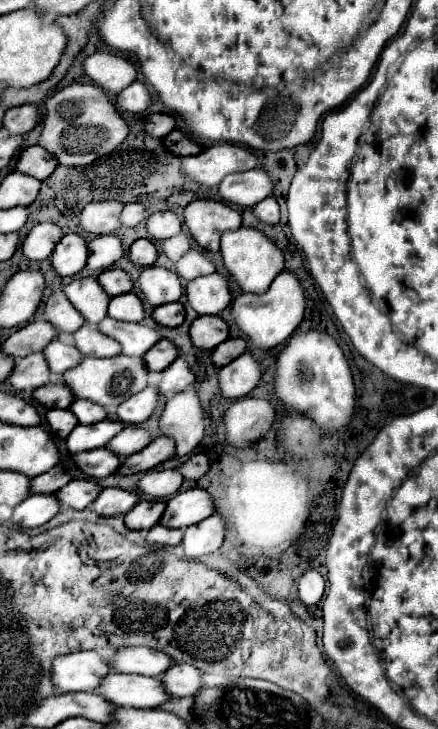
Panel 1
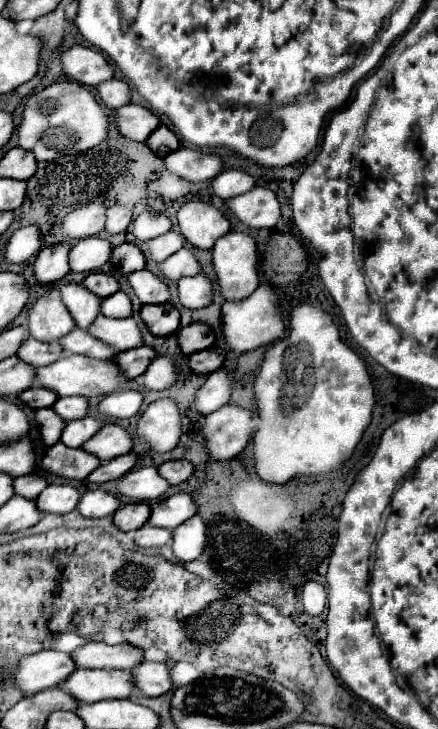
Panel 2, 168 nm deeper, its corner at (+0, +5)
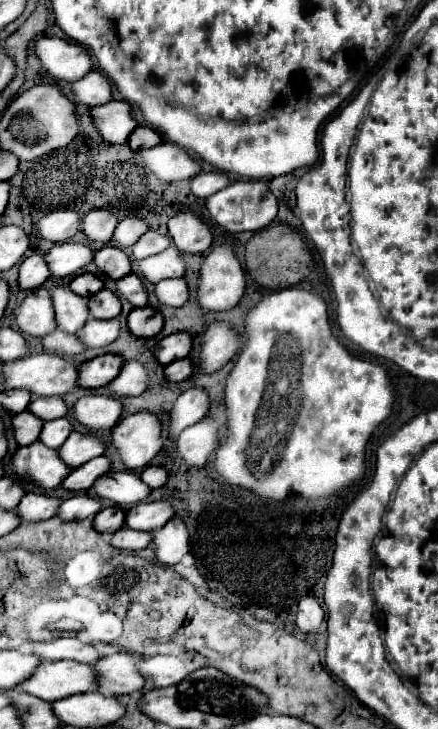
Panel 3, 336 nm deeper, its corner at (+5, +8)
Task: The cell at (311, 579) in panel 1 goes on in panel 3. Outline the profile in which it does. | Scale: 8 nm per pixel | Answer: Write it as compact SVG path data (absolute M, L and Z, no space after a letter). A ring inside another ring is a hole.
M303 597L299 601L299 611L297 611L297 629L301 633L315 633L319 625L325 619L323 607L317 603L315 597Z

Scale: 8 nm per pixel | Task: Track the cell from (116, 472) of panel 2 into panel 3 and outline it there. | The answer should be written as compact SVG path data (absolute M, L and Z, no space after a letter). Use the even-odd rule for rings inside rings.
M103 455L95 457L87 463L83 463L81 467L71 469L71 473L63 479L63 483L59 487L65 491L87 491L95 483L97 477L109 473L109 467L111 467L111 463L107 457L103 457Z

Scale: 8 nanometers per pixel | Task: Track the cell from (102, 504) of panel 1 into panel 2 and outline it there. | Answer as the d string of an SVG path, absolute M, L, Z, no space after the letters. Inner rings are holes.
M102 488L88 490L86 494L82 494L78 502L78 510L86 518L104 518L114 514L118 508L120 508L120 500Z

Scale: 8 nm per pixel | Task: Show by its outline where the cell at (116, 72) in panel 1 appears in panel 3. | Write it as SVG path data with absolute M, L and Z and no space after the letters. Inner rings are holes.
M37 37L33 47L41 65L55 79L73 83L93 69L87 49L75 41L59 37Z

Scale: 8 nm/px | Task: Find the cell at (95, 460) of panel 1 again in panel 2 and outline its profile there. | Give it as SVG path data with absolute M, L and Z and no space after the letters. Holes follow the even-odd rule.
M62 442L48 448L40 466L52 474L66 476L70 480L84 480L100 466L100 458L82 450L82 448L68 448Z

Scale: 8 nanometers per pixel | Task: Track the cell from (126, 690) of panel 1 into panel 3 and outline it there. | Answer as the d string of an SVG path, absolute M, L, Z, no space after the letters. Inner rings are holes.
M41 661L33 671L33 675L23 683L19 683L17 687L29 695L53 703L67 695L93 691L97 683L91 665L83 665L77 661ZM43 691L57 691L57 693L43 693Z

